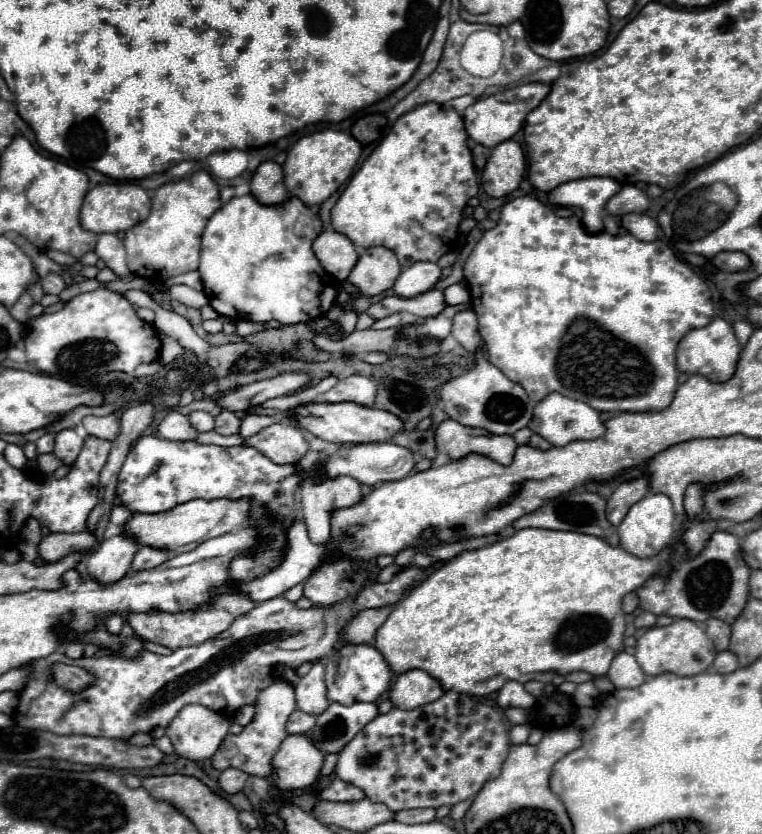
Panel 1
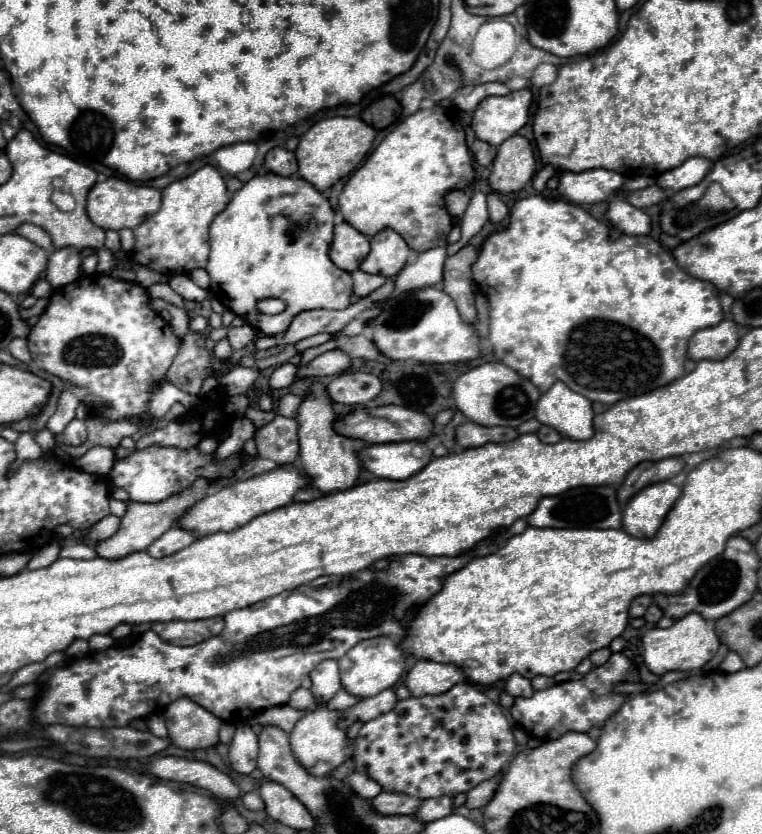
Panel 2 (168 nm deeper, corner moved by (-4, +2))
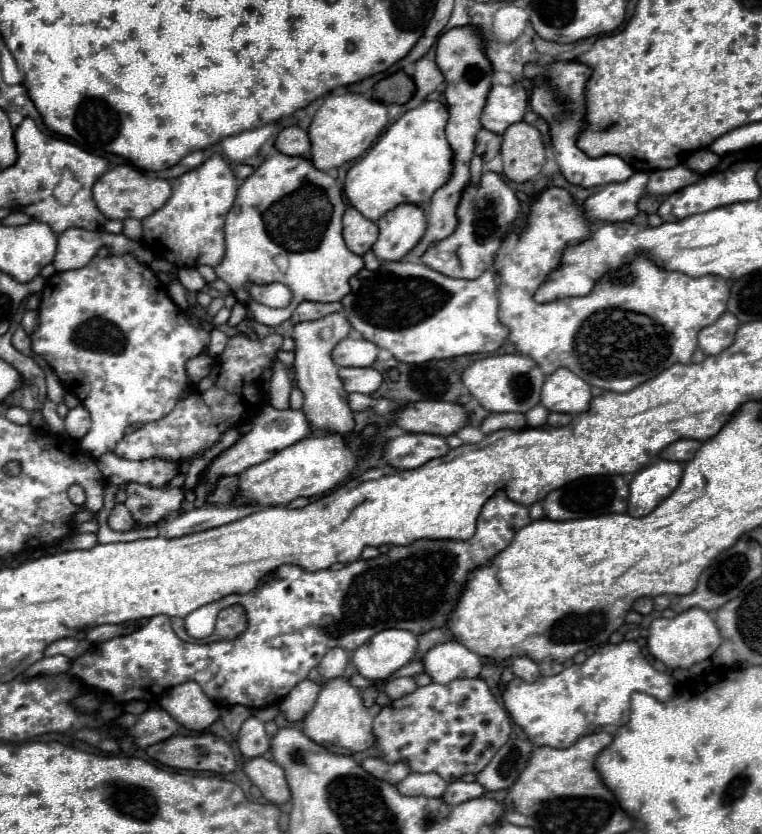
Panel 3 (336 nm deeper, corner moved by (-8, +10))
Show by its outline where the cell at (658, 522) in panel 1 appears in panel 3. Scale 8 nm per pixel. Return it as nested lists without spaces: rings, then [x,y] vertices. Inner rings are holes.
[[[662,458],[642,468],[630,482],[628,514],[646,516],[648,512],[652,512],[652,508],[656,508],[660,500],[672,494],[672,490],[680,482],[680,472],[682,472],[680,462],[662,460]]]

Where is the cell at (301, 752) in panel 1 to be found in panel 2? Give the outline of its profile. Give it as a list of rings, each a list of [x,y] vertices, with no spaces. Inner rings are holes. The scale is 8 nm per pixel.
[[[320,706],[306,714],[290,732],[290,744],[292,744],[292,754],[296,756],[296,762],[306,768],[308,774],[312,776],[326,776],[330,774],[336,766],[340,766],[344,760],[352,756],[354,742],[346,738],[346,732],[336,726],[340,712],[330,712],[328,708]]]

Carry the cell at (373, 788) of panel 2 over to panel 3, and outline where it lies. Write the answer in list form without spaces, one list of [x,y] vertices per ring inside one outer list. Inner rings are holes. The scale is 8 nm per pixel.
[[[374,756],[364,758],[362,768],[366,772],[370,772],[372,776],[376,776],[380,780],[386,780],[386,782],[392,782],[392,784],[398,784],[400,780],[404,780],[404,776],[410,774],[410,768],[408,768],[406,762],[390,764],[390,762],[386,762],[382,758],[374,758]]]

